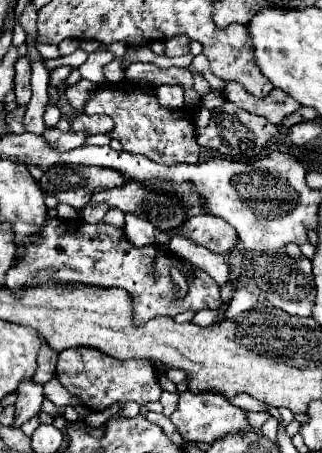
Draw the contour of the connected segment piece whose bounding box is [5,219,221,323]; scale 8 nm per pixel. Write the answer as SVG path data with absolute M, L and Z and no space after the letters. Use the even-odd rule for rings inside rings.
M47 219L37 235L29 235L19 243L17 257L5 275L5 285L9 289L21 289L21 285L47 281L127 289L135 303L137 323L145 323L159 315L175 317L187 309L221 309L219 285L209 277L209 273L195 267L189 269L183 259L175 257L165 247L135 247L127 239L123 227L115 227L105 221L85 223L83 219ZM171 267L179 267L187 279L185 297L179 297L179 287L169 273Z

